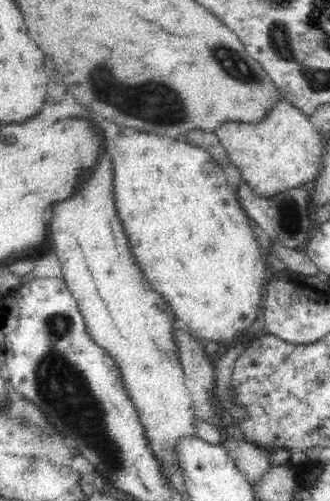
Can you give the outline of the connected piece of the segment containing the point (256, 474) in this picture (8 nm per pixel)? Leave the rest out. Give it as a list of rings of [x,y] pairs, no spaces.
[[[227,439],[224,447],[249,484],[258,483],[268,473],[270,458],[251,442]]]

